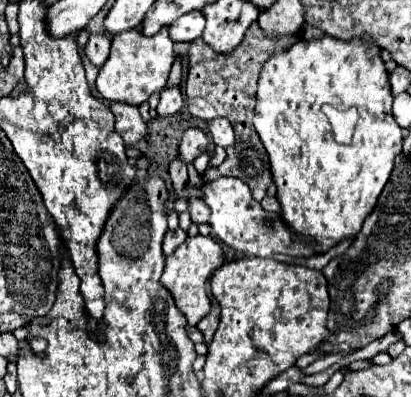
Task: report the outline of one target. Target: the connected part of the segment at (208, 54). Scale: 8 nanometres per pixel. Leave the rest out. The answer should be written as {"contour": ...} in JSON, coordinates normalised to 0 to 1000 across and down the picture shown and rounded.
{"contour":[[[618,55],[603,76],[584,116],[564,126],[564,136],[526,136],[491,96],[462,111],[457,126],[457,196],[453,196],[453,237],[457,237],[457,282],[472,297],[491,302],[516,302],[526,292],[545,292],[564,317],[574,338],[574,363],[564,373],[550,373],[550,403],[530,423],[506,423],[491,443],[496,458],[516,458],[540,443],[564,443],[584,448],[603,474],[613,479],[613,494],[633,509],[647,494],[647,474],[662,458],[657,443],[657,418],[652,418],[652,383],[633,353],[633,343],[618,327],[613,292],[623,272],[623,212],[628,212],[628,186],[637,176],[642,151],[657,141],[676,136],[691,121],[715,116],[730,106],[730,86],[710,91],[681,91],[681,96],[657,96],[647,91],[628,55]]]}

